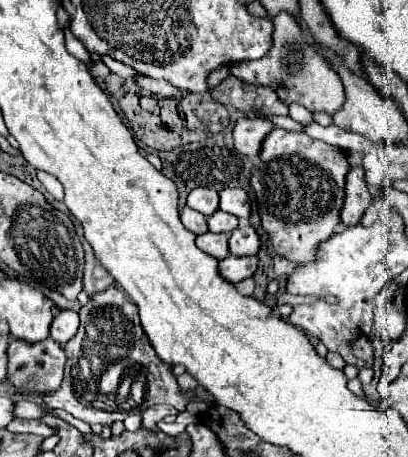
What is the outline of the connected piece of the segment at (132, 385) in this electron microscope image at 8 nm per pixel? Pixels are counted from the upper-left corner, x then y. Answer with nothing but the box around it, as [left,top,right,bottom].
[43,287,213,425]

